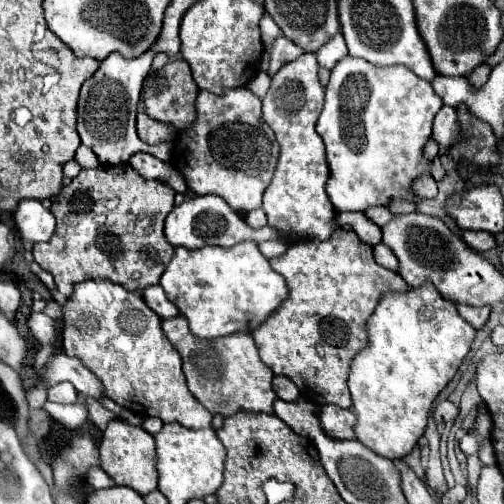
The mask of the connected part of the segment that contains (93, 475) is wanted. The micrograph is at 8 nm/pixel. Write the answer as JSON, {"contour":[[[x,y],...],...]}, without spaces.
{"contour":[[[92,466],[92,468],[88,470],[86,482],[92,484],[96,490],[100,490],[100,488],[110,488],[110,486],[114,484],[114,482],[106,476],[106,472],[104,472],[102,468],[98,468],[98,466]]]}

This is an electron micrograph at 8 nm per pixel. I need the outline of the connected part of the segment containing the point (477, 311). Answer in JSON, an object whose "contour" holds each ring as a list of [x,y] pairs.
{"contour":[[[458,304],[456,308],[458,308],[458,312],[464,316],[464,320],[470,322],[476,330],[484,328],[484,324],[486,324],[486,320],[488,320],[488,316],[490,316],[490,308],[486,308],[486,306],[484,306],[484,308],[470,308],[470,306]]]}

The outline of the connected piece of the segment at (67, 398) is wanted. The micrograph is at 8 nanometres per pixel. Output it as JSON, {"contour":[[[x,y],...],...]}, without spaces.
{"contour":[[[60,382],[48,388],[48,400],[58,402],[58,404],[72,404],[76,402],[78,394],[70,382]]]}

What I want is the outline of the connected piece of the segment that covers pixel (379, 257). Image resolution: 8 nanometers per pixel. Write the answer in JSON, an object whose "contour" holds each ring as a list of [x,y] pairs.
{"contour":[[[376,244],[376,246],[374,246],[374,258],[376,258],[376,262],[378,262],[380,266],[390,268],[390,270],[394,270],[394,272],[398,270],[398,260],[396,260],[394,252],[392,252],[388,246]]]}

